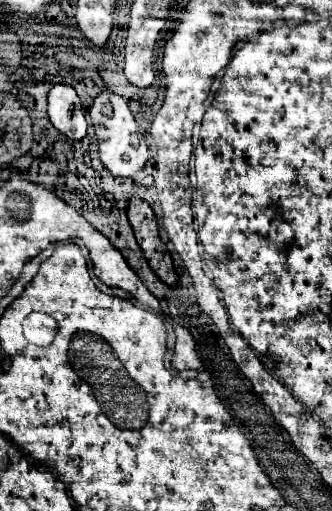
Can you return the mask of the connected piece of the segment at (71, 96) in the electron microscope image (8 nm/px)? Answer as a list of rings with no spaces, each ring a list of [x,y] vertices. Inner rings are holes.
[[[54,85],[48,93],[48,119],[68,139],[86,137],[86,119],[76,91],[70,85]]]

